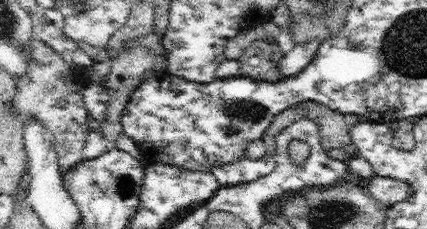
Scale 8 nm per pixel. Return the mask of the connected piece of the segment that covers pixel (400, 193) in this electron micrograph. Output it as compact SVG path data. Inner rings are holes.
M370 174L364 182L371 195L387 208L411 195L411 184L403 180Z

